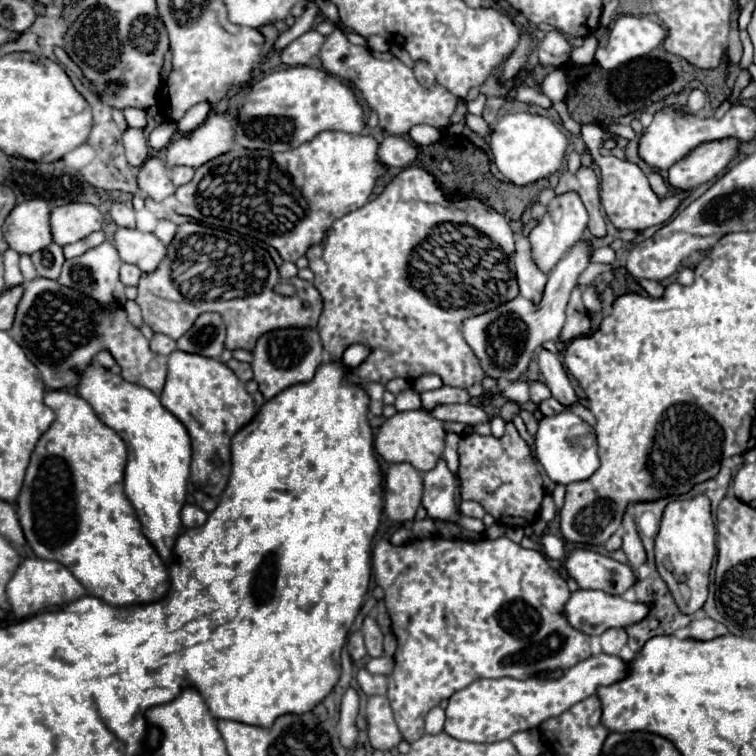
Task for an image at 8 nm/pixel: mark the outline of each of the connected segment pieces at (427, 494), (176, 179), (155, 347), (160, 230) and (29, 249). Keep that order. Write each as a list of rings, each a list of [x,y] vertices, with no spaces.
[[[439,460],[437,466],[423,474],[423,508],[433,520],[453,522],[465,530],[483,532],[483,522],[477,518],[467,518],[457,510],[455,504],[455,478],[447,468],[445,460]]]
[[[175,166],[171,168],[171,180],[175,186],[181,186],[181,184],[187,184],[191,182],[195,170],[193,168],[187,168],[187,166]]]
[[[155,334],[151,338],[151,350],[163,356],[169,356],[173,350],[177,350],[177,342],[165,334]]]
[[[159,220],[159,224],[157,224],[157,228],[155,228],[153,234],[155,234],[163,244],[169,244],[169,242],[173,240],[175,232],[177,232],[177,224],[173,224],[173,222],[169,222],[169,220]]]
[[[25,200],[25,202],[17,204],[3,224],[3,236],[9,244],[9,248],[13,248],[19,254],[33,254],[33,252],[49,246],[53,242],[49,216],[51,216],[51,206],[45,200]]]

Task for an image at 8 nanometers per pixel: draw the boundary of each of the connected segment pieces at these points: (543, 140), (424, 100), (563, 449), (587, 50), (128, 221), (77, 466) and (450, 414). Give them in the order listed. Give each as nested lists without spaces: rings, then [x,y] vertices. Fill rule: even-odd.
[[[517,112],[517,114],[505,114],[497,122],[493,134],[491,134],[491,150],[495,156],[495,164],[501,170],[501,174],[519,186],[537,182],[541,178],[549,178],[555,174],[565,158],[567,150],[567,136],[561,132],[561,128],[547,116],[537,116],[529,112]]]
[[[337,28],[331,36],[327,36],[319,58],[323,62],[323,68],[329,74],[335,74],[351,84],[355,84],[363,98],[367,100],[369,108],[379,114],[379,126],[391,134],[407,134],[411,126],[417,124],[429,124],[439,130],[449,126],[449,118],[455,112],[457,98],[447,92],[439,82],[435,82],[431,88],[423,88],[415,76],[413,70],[407,68],[401,60],[377,60],[371,56],[367,46],[355,46],[347,40],[347,36]]]
[[[563,410],[555,416],[541,418],[535,442],[537,442],[537,460],[545,468],[547,476],[557,484],[587,480],[599,468],[595,430],[569,410]]]
[[[593,36],[585,37],[583,46],[579,48],[573,48],[573,54],[571,54],[571,66],[585,66],[585,64],[591,64],[593,62],[593,54],[595,54],[595,46],[598,42],[595,42]]]
[[[115,202],[111,206],[111,220],[117,222],[117,226],[123,226],[123,228],[135,228],[135,210],[121,204],[121,202]]]
[[[49,390],[45,404],[55,412],[55,422],[39,438],[17,496],[17,518],[27,544],[37,558],[61,562],[91,596],[111,606],[161,600],[171,588],[169,570],[143,536],[125,494],[125,442],[75,392]]]
[[[451,404],[451,406],[439,406],[431,412],[435,418],[443,422],[463,422],[469,426],[477,426],[483,422],[489,422],[491,416],[477,404]]]

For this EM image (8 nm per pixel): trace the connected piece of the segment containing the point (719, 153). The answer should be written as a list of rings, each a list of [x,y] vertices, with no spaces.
[[[735,138],[705,142],[669,168],[667,184],[677,192],[691,192],[697,186],[713,180],[729,164],[729,160],[735,158],[737,152],[739,142]]]

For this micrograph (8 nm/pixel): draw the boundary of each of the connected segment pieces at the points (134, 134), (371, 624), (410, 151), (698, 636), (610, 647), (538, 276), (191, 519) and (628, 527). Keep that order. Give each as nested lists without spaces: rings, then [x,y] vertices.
[[[127,128],[123,132],[123,146],[127,152],[127,160],[131,166],[141,166],[149,156],[149,146],[145,132],[139,128]]]
[[[367,616],[363,620],[363,628],[361,628],[363,636],[365,636],[365,646],[367,646],[367,652],[371,658],[377,658],[383,654],[383,634],[381,634],[381,628],[377,626],[375,618]]]
[[[385,136],[381,142],[379,156],[387,166],[397,166],[397,168],[407,168],[417,160],[419,150],[409,144],[403,136]]]
[[[703,618],[703,620],[693,620],[689,624],[689,636],[695,640],[711,640],[717,636],[727,634],[727,626],[721,622],[715,622],[713,618]]]
[[[609,628],[601,634],[601,648],[605,654],[617,656],[619,650],[627,644],[627,632],[623,628]]]
[[[525,236],[515,242],[515,274],[519,282],[519,294],[531,302],[539,302],[547,282],[547,274],[535,268],[531,260],[531,244]]]
[[[187,504],[181,512],[181,520],[183,520],[183,526],[185,528],[193,528],[193,526],[201,526],[205,520],[207,520],[207,512],[201,510],[199,506],[195,504]]]
[[[625,514],[623,518],[623,552],[627,554],[633,572],[637,572],[637,568],[645,562],[645,548],[641,544],[641,536],[637,532],[635,520],[629,514]]]

